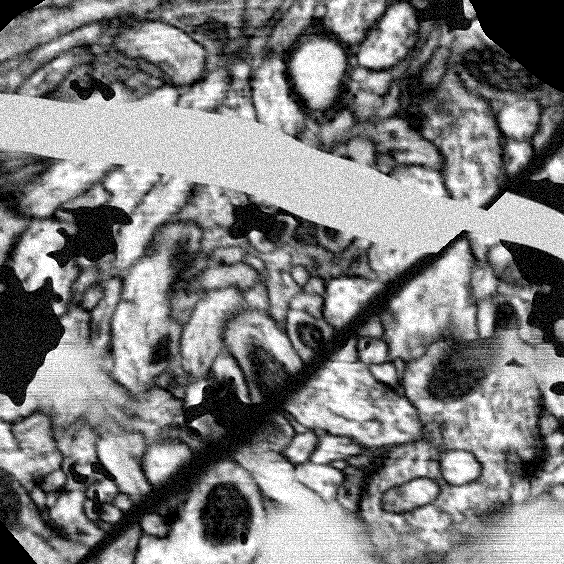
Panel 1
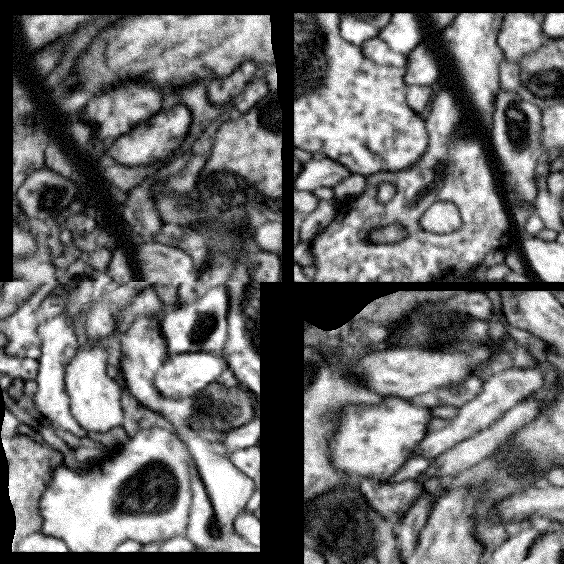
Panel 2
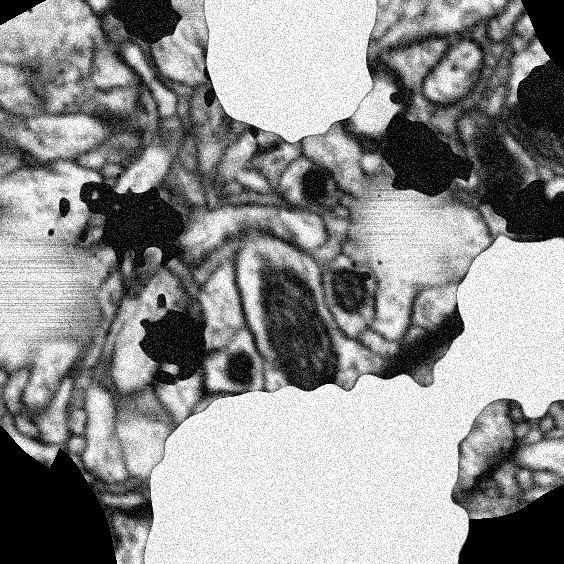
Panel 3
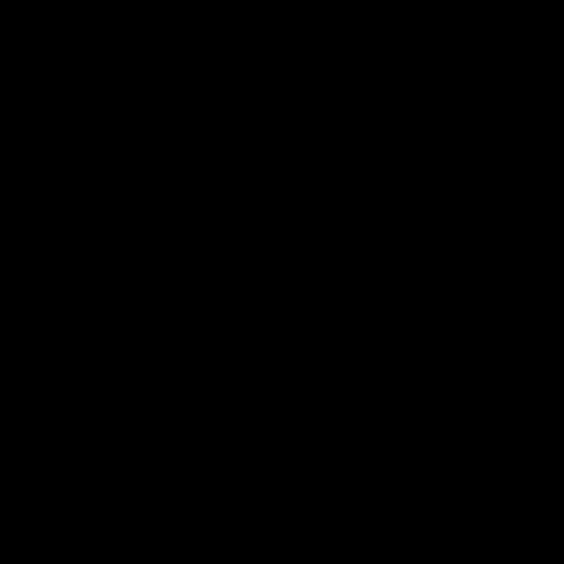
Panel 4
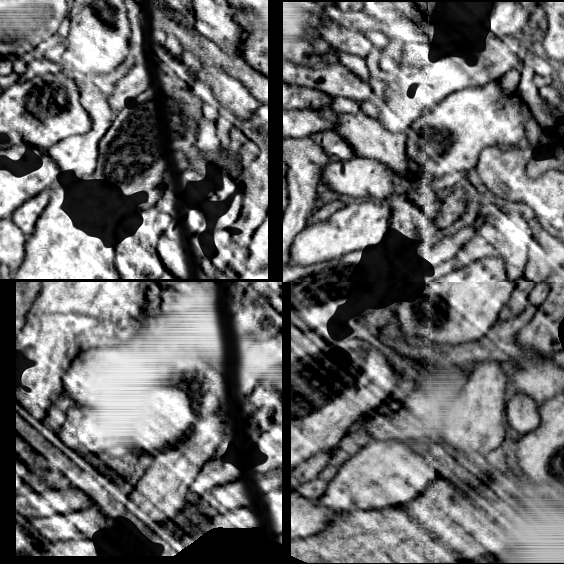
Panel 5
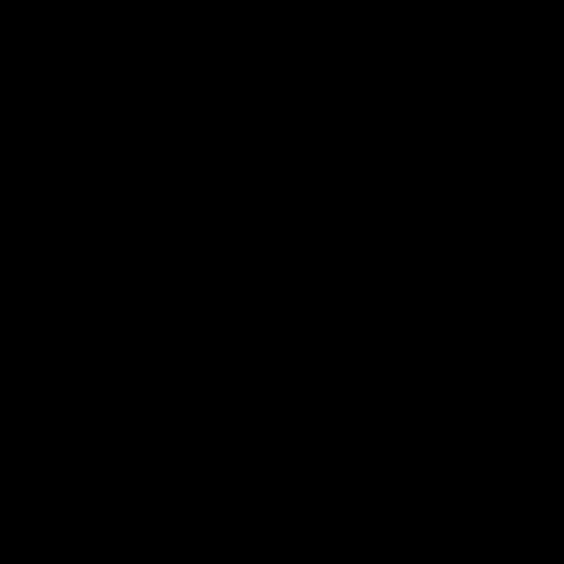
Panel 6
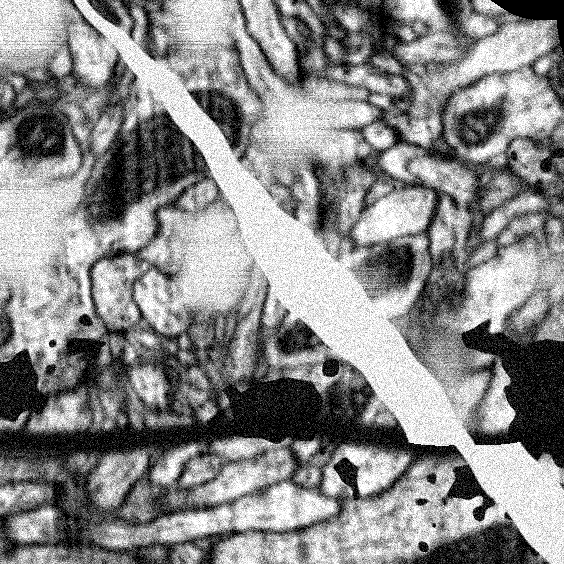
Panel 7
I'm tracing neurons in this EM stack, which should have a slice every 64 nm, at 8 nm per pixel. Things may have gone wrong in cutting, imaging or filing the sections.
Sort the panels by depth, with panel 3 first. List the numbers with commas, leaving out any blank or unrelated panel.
3, 2, 1, 7, 5

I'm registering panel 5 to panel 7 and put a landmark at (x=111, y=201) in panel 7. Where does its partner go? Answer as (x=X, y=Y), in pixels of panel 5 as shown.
(x=131, y=158)

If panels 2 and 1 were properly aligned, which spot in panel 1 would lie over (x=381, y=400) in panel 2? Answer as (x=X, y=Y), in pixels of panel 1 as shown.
(x=21, y=226)

